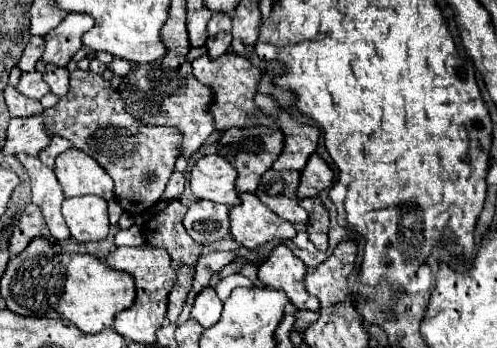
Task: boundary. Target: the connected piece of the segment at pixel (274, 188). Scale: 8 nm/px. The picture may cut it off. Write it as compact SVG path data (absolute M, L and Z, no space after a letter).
M268 170L258 186L256 196L280 218L302 224L308 222L308 212L300 206L296 190L300 184L298 170Z

